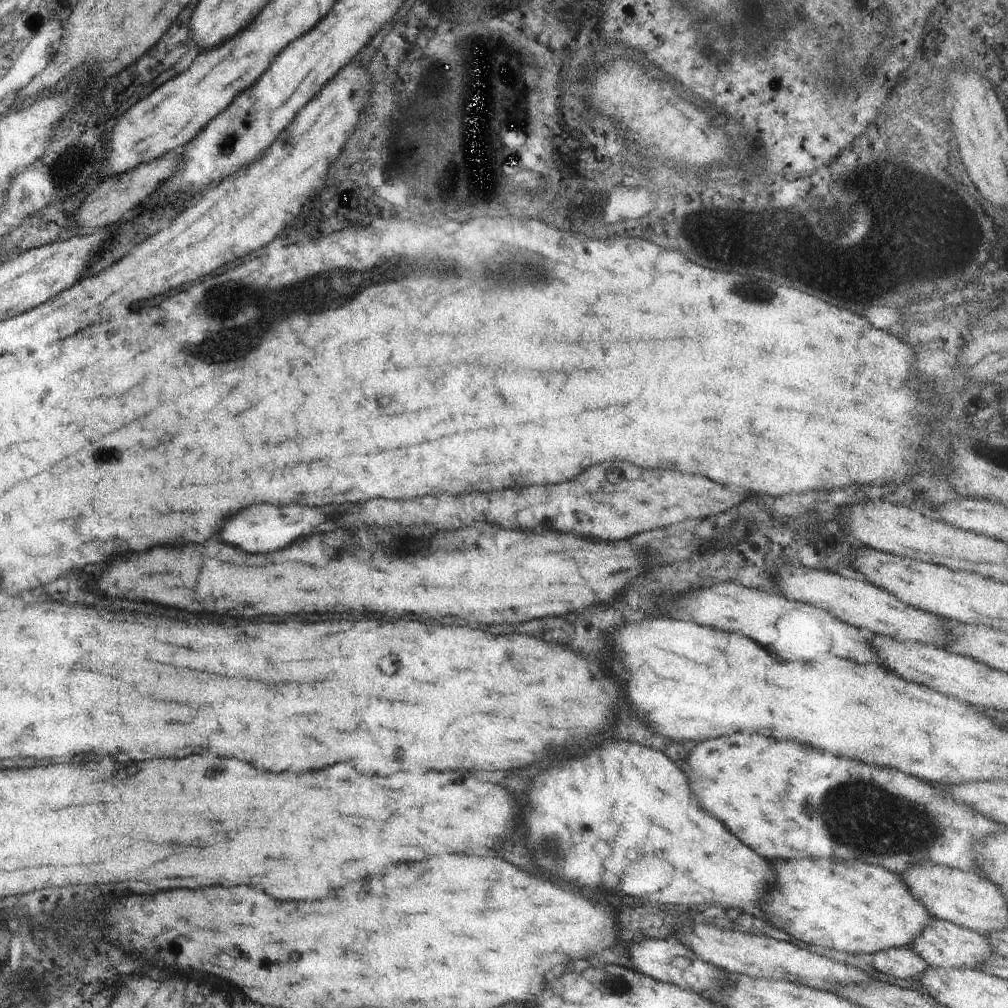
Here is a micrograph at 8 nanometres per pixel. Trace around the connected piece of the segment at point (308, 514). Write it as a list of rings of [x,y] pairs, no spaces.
[[[258,504],[258,506],[250,506],[248,510],[242,510],[242,514],[232,516],[224,524],[220,536],[224,538],[224,542],[228,542],[232,546],[242,546],[242,550],[246,550],[246,552],[254,552],[254,554],[276,552],[276,550],[284,548],[286,544],[294,542],[296,538],[300,538],[302,532],[306,534],[308,530],[322,524],[330,516],[328,510],[341,512],[340,508],[306,508],[306,506],[300,508],[300,506],[294,506],[294,504],[290,508],[288,506],[280,508],[280,506]]]

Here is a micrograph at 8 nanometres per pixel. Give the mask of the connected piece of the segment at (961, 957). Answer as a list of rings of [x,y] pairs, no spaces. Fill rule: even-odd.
[[[936,918],[930,920],[930,925],[915,939],[912,948],[928,964],[928,967],[938,970],[977,969],[980,962],[984,962],[990,954],[996,954],[988,938],[983,934]]]

